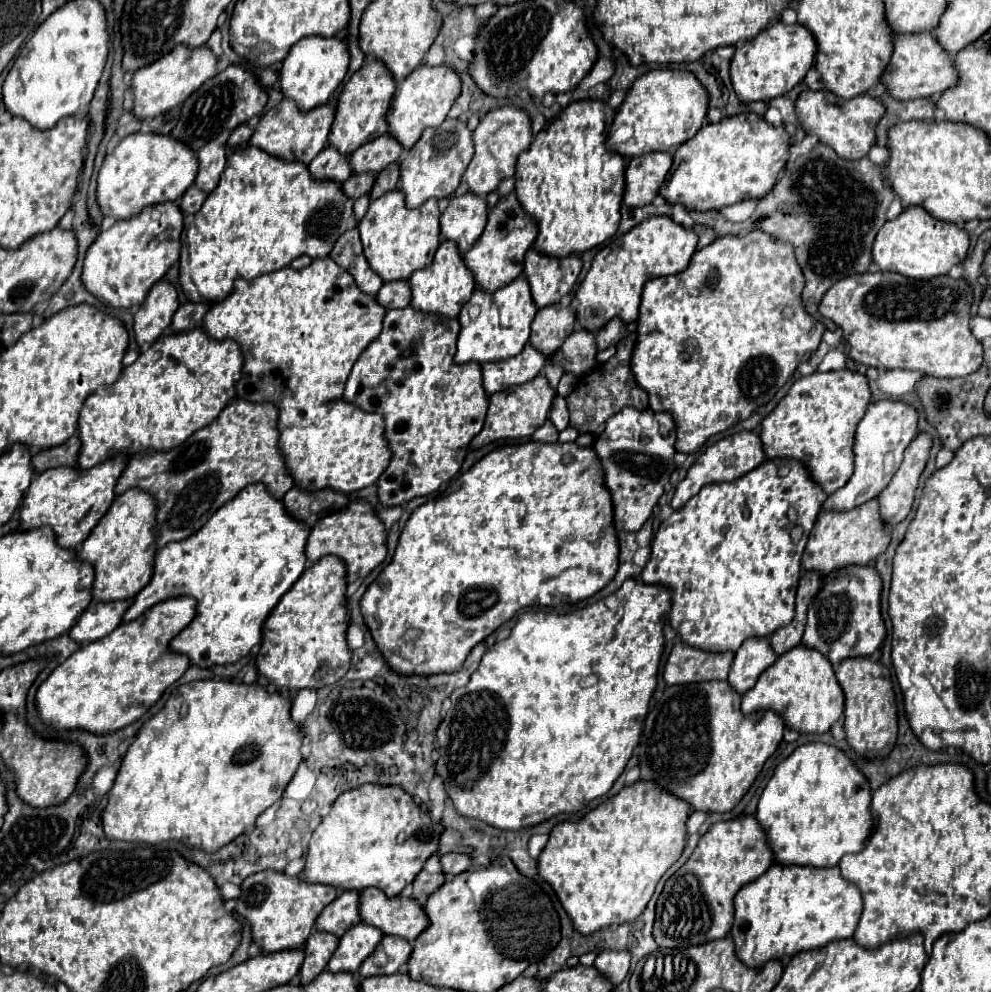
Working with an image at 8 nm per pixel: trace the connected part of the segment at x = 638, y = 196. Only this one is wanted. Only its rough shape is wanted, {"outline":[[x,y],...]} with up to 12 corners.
{"outline":[[653,151],[627,165],[625,205],[649,205],[673,165]]}

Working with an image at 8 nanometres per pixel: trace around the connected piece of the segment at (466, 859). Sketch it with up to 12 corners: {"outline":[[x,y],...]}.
{"outline":[[463,853],[441,857],[449,881],[471,867],[471,857]]}

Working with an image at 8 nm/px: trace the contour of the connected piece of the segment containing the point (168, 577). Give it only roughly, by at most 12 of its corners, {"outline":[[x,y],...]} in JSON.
{"outline":[[261,483],[157,553],[125,613],[191,595],[171,641],[237,663],[305,571],[311,529]]}

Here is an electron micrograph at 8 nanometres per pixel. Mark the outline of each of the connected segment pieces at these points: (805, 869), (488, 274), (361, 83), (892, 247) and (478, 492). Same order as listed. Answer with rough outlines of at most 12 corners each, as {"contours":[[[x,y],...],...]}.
{"contours":[[[771,865],[735,895],[749,967],[853,937],[839,867]],[[515,193],[465,253],[477,287],[517,279],[539,229]],[[379,59],[347,81],[329,145],[351,155],[387,131],[395,77]],[[907,207],[877,233],[881,271],[931,279],[969,249],[955,223]],[[503,445],[361,599],[401,675],[617,573],[593,447]]]}

